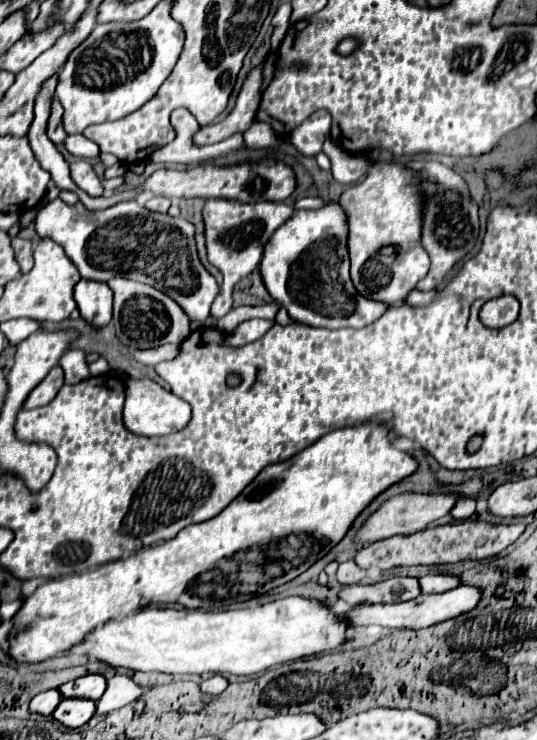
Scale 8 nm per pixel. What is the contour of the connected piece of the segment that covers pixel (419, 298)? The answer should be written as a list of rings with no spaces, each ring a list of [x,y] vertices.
[[[411,290],[407,296],[407,304],[429,304],[433,300],[435,292],[419,292],[419,290]]]

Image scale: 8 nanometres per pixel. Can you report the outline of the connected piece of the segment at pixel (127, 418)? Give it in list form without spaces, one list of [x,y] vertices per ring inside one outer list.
[[[149,378],[127,380],[125,396],[127,398],[125,398],[123,422],[137,436],[165,436],[181,430],[191,420],[191,406]]]

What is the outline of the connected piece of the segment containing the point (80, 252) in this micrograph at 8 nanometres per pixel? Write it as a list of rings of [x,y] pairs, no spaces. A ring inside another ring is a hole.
[[[57,198],[39,210],[39,214],[35,218],[35,232],[39,234],[39,238],[51,238],[53,242],[61,244],[65,248],[67,256],[71,258],[71,262],[77,266],[81,278],[107,282],[107,280],[119,276],[119,278],[129,278],[129,280],[135,280],[141,284],[149,284],[161,292],[165,292],[167,296],[171,296],[187,312],[187,316],[191,320],[205,322],[205,318],[209,316],[211,304],[219,294],[219,286],[217,286],[215,278],[203,268],[203,264],[197,258],[193,224],[187,222],[185,218],[171,218],[167,214],[149,212],[147,208],[139,206],[135,200],[125,200],[111,208],[105,208],[99,212],[89,212],[81,202],[69,206],[61,198]]]

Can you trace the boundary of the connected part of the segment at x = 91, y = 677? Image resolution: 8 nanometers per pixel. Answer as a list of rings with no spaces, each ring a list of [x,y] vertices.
[[[87,674],[83,678],[59,686],[65,698],[93,698],[93,700],[101,698],[105,688],[107,688],[107,680],[101,674]]]

